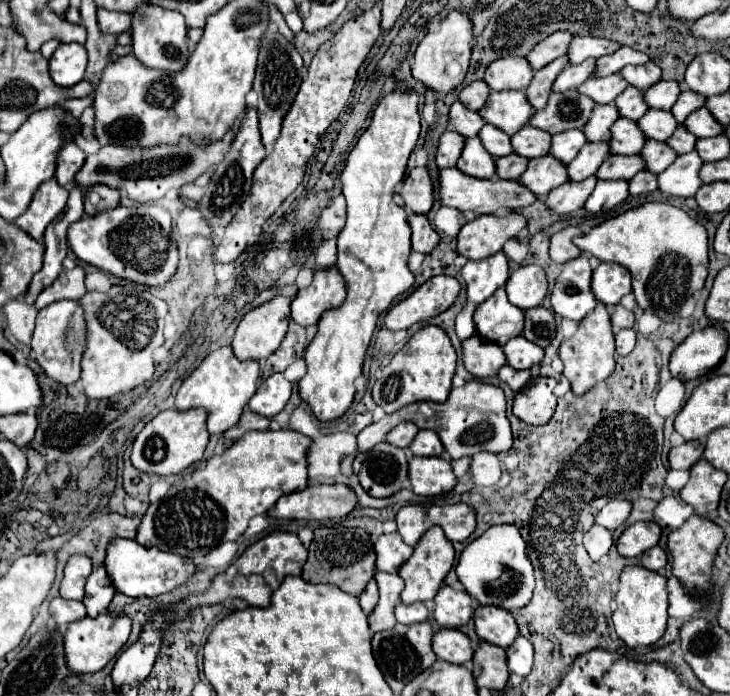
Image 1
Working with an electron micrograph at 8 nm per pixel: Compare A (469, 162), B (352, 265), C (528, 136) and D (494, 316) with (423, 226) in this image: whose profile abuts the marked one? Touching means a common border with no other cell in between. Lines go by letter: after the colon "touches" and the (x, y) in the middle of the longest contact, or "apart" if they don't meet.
A: apart
B: touches (410, 231)
C: apart
D: apart

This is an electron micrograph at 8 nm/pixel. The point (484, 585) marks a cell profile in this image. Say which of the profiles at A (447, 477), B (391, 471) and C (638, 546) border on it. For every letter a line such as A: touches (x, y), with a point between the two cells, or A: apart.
A: apart
B: apart
C: apart

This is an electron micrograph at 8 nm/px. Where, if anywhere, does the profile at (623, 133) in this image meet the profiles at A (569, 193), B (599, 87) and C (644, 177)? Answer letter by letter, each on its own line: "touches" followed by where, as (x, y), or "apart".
A: apart
B: apart
C: apart

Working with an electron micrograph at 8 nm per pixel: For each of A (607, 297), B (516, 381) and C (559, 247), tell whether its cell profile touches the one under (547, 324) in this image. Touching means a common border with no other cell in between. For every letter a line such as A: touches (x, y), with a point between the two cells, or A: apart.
A: apart
B: apart
C: apart

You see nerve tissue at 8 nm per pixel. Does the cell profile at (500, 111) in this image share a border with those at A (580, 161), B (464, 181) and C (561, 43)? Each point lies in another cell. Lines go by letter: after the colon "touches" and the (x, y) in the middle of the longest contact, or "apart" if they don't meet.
A: apart
B: apart
C: apart

